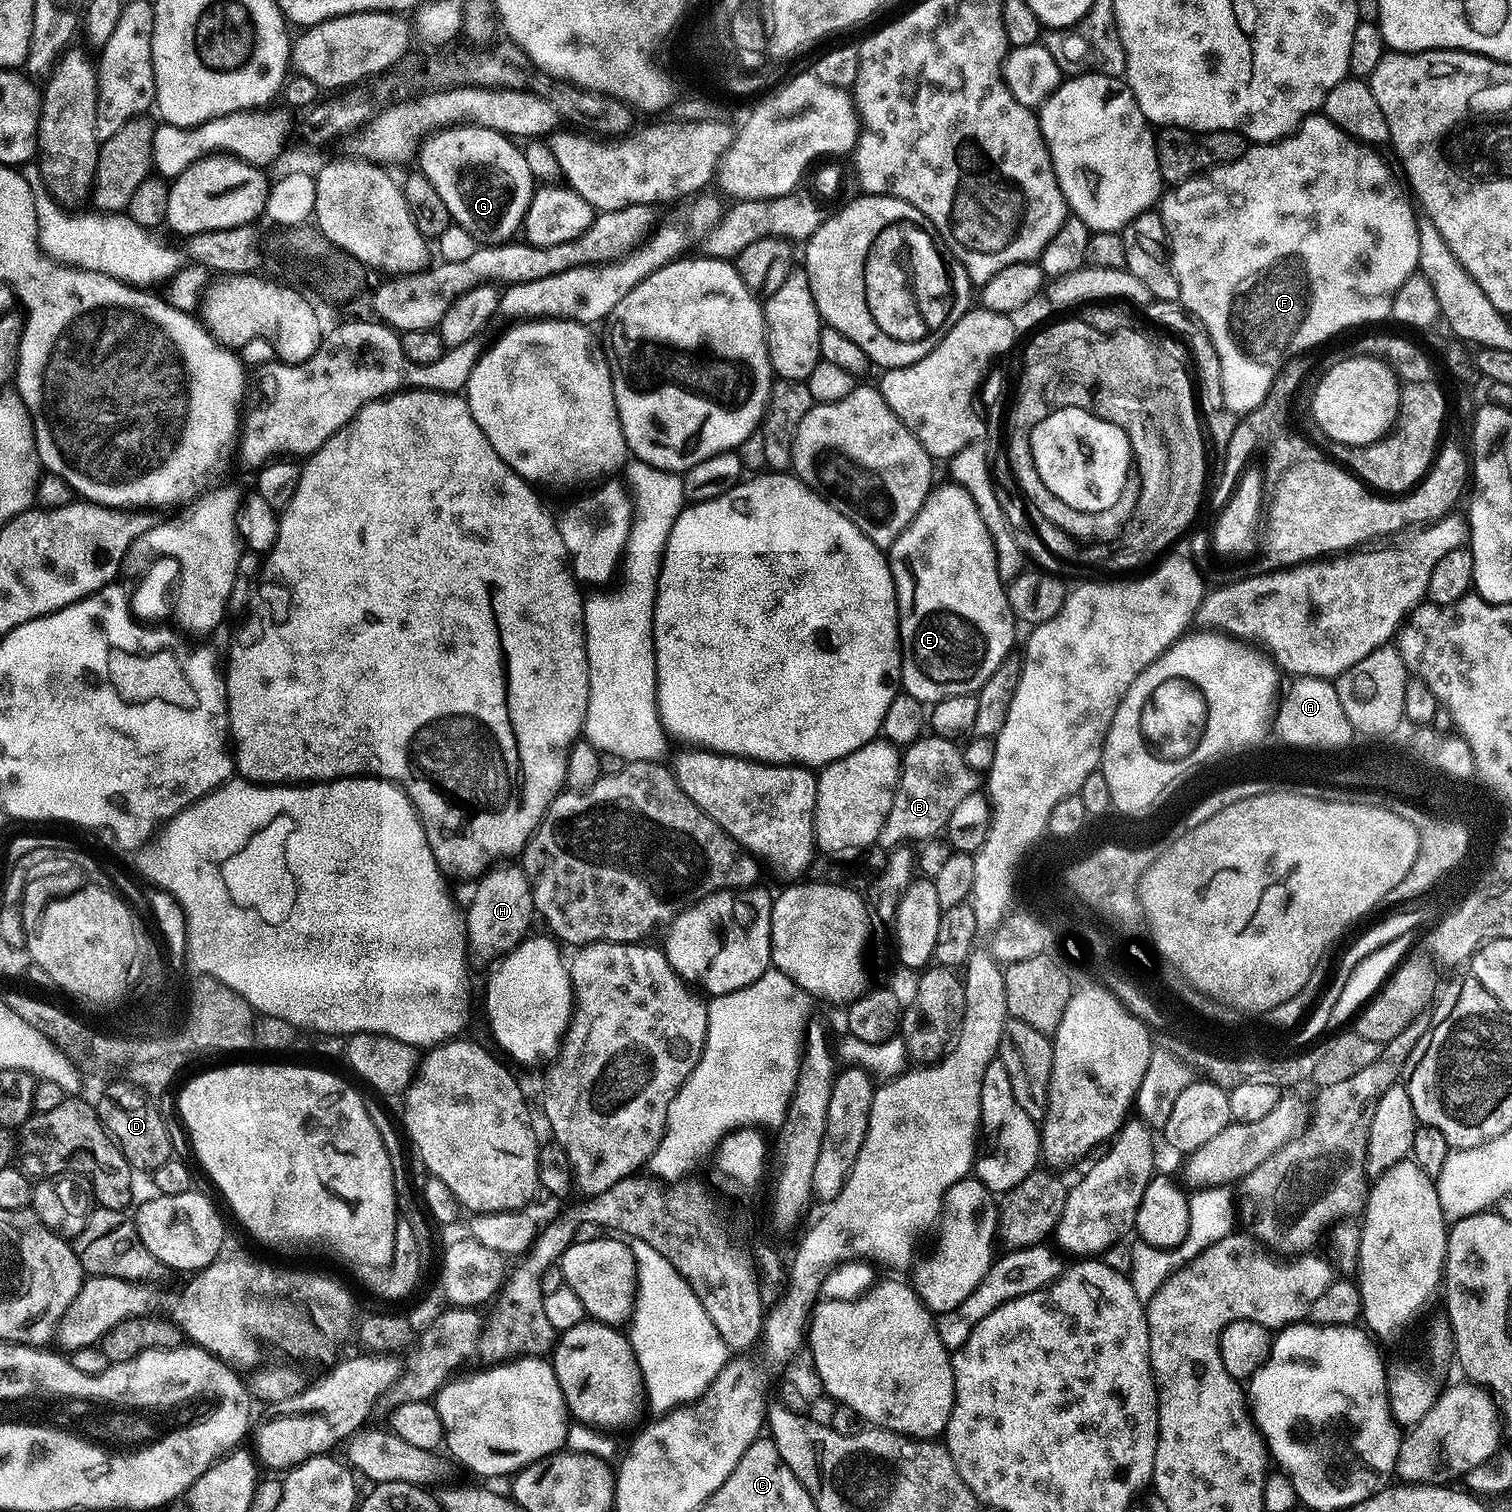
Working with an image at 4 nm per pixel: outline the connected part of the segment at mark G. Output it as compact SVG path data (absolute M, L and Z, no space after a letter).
M444 126L432 134L428 141L425 139L419 145L418 168L432 183L434 190L438 190L442 202L446 202L446 210L452 215L452 223L462 226L477 242L483 242L485 245L511 241L515 237L512 235L521 231L524 215L534 191L530 166L526 166L523 151L519 147L515 148L512 145L515 143L509 137L489 128Z

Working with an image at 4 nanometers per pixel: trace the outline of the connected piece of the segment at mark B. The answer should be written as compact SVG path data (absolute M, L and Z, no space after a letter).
M924 734L903 749L900 762L900 780L896 783L890 814L880 831L879 847L891 850L907 845L908 840L927 842L939 837L947 829L950 814L962 798L977 791L977 773L972 772L964 757L951 740L935 734Z

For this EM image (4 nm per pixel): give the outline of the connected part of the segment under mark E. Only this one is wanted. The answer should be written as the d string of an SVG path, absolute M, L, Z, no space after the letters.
M950 482L937 483L928 493L918 514L906 526L906 530L902 530L902 534L892 543L892 547L887 549L886 555L894 578L896 605L900 615L900 682L903 691L912 695L924 706L937 704L946 698L954 698L958 694L979 693L981 686L994 674L994 670L998 670L998 666L1002 666L1005 660L1009 659L1011 652L1008 651L1011 650L1012 643L1016 640L1018 621L1008 601L1005 581L1001 580L998 574L996 551L992 545L992 539L978 514L978 508L974 506L974 500L960 485Z

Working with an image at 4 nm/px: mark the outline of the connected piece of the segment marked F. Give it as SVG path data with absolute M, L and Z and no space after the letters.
M1313 114L1307 116L1300 127L1292 133L1291 136L1284 137L1283 140L1275 140L1272 144L1257 144L1253 143L1242 154L1242 158L1238 158L1229 164L1222 164L1219 168L1211 169L1201 175L1193 176L1190 180L1184 180L1178 185L1169 187L1167 191L1161 195L1158 201L1158 211L1164 229L1168 231L1168 250L1172 262L1172 272L1178 278L1178 286L1180 287L1179 301L1202 322L1202 326L1210 334L1210 338L1214 342L1214 350L1218 350L1218 362L1222 362L1222 394L1226 398L1226 406L1230 411L1237 414L1245 414L1255 407L1258 407L1261 402L1266 398L1266 394L1271 389L1274 378L1278 374L1281 364L1289 360L1291 356L1298 356L1307 353L1308 348L1312 348L1315 344L1320 344L1323 340L1328 340L1331 336L1336 336L1339 332L1344 332L1347 328L1356 328L1359 324L1372 324L1375 320L1388 320L1392 314L1392 300L1396 296L1396 292L1402 286L1402 282L1406 282L1406 278L1410 278L1419 269L1420 263L1418 262L1418 226L1416 225L1418 214L1412 210L1411 204L1408 202L1407 195L1400 196L1400 186L1392 177L1392 172L1388 169L1388 164L1379 156L1379 151L1376 151L1369 145L1360 143L1359 140L1352 139L1347 136L1344 131L1338 126L1334 126L1329 122L1328 117L1323 114Z

